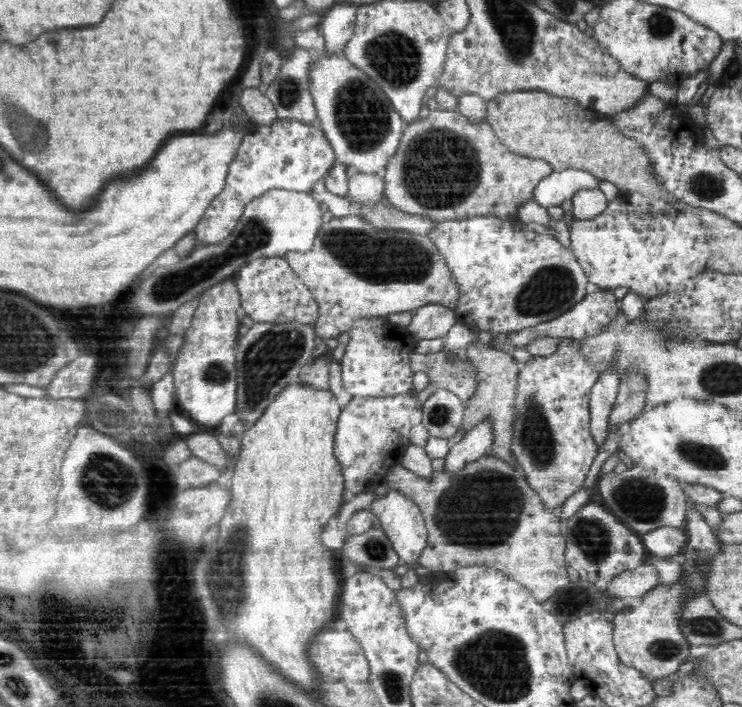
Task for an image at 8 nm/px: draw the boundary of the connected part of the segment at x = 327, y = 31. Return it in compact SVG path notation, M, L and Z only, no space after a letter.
M336 2L325 11L320 22L324 36L324 51L344 53L343 48L353 35L356 22L356 6L353 2Z

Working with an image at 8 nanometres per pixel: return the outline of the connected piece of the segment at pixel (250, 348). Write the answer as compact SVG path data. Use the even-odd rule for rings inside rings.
M290 323L254 324L235 348L237 360L237 404L238 414L244 428L249 429L262 416L268 404L277 398L286 387L299 380L300 370L312 361L321 350L314 324Z

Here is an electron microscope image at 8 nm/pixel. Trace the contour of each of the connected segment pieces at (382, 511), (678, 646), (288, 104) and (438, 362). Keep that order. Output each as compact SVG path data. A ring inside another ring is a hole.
M390 488L382 498L375 498L369 507L371 509L368 510L372 511L379 518L380 528L386 533L388 539L390 539L390 543L392 543L394 550L398 553L401 563L407 563L409 566L408 571L400 577L401 586L409 588L419 583L416 566L419 564L418 560L420 554L422 554L422 550L426 548L428 531L418 506L413 503L413 500L407 498L407 496Z
M688 501L685 525L683 527L688 540L678 553L684 555L684 576L676 584L665 584L662 581L654 589L642 596L640 605L614 614L613 643L622 664L637 668L652 680L674 675L680 664L690 661L690 645L687 638L691 635L679 625L679 614L683 604L693 596L705 592L707 572L713 563L711 558L719 553L722 545L714 529L706 523L700 511L689 507Z
M296 46L292 56L285 58L278 73L278 78L274 82L270 82L268 86L265 86L262 82L258 88L273 104L279 119L298 120L310 125L317 123L317 112L315 111L314 99L311 98L311 92L309 91L309 64L312 58L310 58L308 51L309 49Z
M444 350L432 353L412 353L410 367L415 372L425 370L432 378L435 390L441 388L456 395L464 407L478 389L477 369L468 357L447 356Z

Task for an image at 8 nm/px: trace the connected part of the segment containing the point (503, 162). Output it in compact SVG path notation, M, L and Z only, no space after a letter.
M441 85L435 99L439 109L430 111L424 119L408 123L405 132L402 132L400 148L390 160L390 172L382 173L386 198L399 212L426 216L436 223L478 216L516 221L518 210L528 203L528 200L534 200L534 188L537 188L542 179L552 174L551 164L545 160L510 152L486 120L472 123L460 114L456 110L458 98Z

